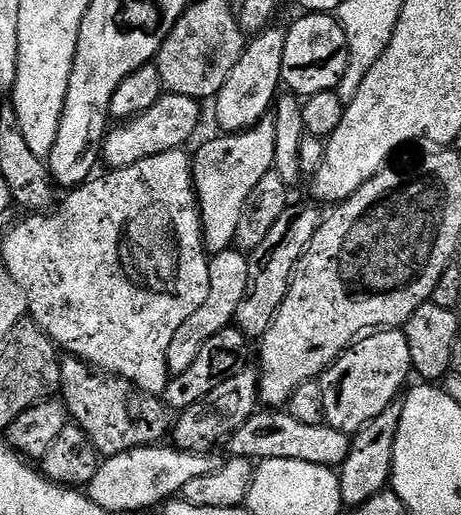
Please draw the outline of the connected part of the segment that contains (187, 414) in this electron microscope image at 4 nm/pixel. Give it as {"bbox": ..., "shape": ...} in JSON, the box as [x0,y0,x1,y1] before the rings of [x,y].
{"bbox":[171,364,261,454],"shape":[[[253,364],[245,365],[242,370],[235,372],[233,378],[220,382],[214,390],[207,392],[203,400],[191,404],[191,408],[180,411],[171,427],[171,442],[179,450],[208,454],[218,449],[217,445],[224,443],[229,435],[247,421],[258,409],[261,376],[258,367]]]}

